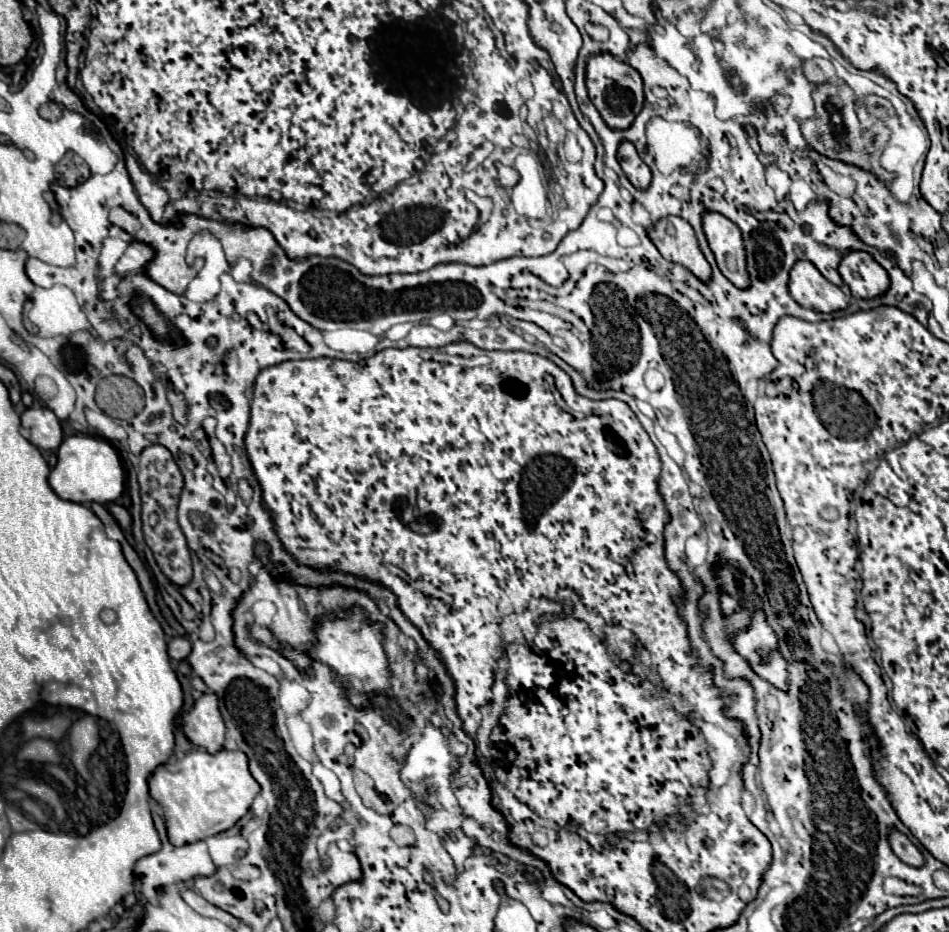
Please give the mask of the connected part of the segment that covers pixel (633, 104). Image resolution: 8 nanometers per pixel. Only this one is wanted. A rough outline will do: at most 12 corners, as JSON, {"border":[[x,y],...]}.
{"border":[[611,54],[587,62],[587,90],[611,130],[641,112],[641,76]]}

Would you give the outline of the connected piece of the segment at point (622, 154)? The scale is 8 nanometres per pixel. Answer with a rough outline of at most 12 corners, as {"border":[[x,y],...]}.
{"border":[[631,142],[619,146],[619,164],[629,182],[647,190],[651,170]]}

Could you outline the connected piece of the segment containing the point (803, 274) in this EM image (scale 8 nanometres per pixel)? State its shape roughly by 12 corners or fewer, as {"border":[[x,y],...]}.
{"border":[[807,260],[791,268],[789,292],[817,312],[849,306],[849,296]]}

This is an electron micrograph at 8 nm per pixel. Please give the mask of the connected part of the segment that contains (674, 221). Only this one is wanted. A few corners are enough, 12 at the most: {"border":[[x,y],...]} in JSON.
{"border":[[679,216],[661,218],[649,238],[663,258],[701,282],[711,266],[695,230]]}

